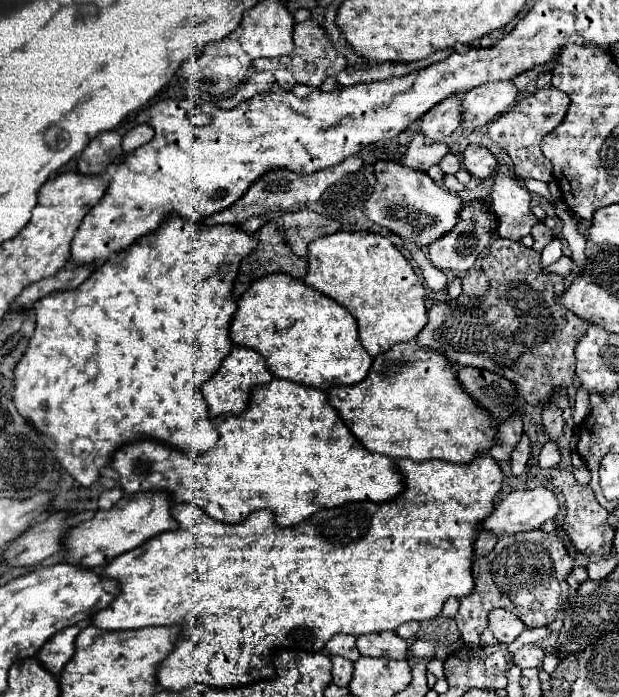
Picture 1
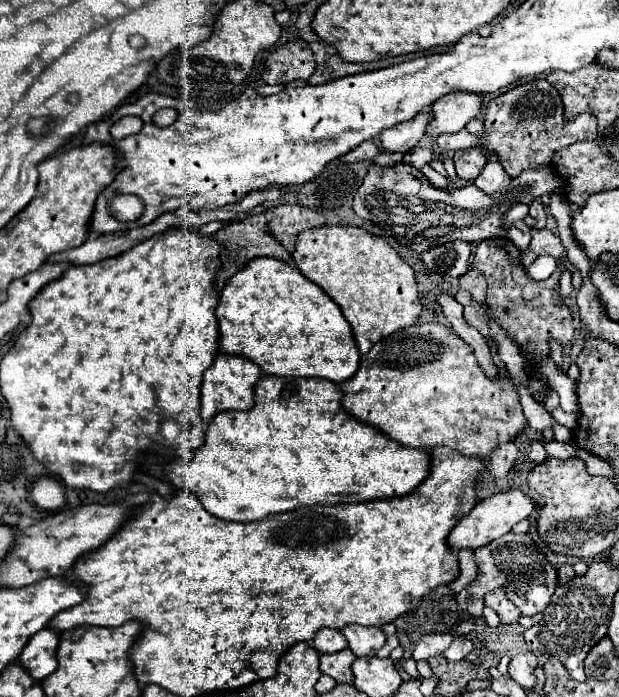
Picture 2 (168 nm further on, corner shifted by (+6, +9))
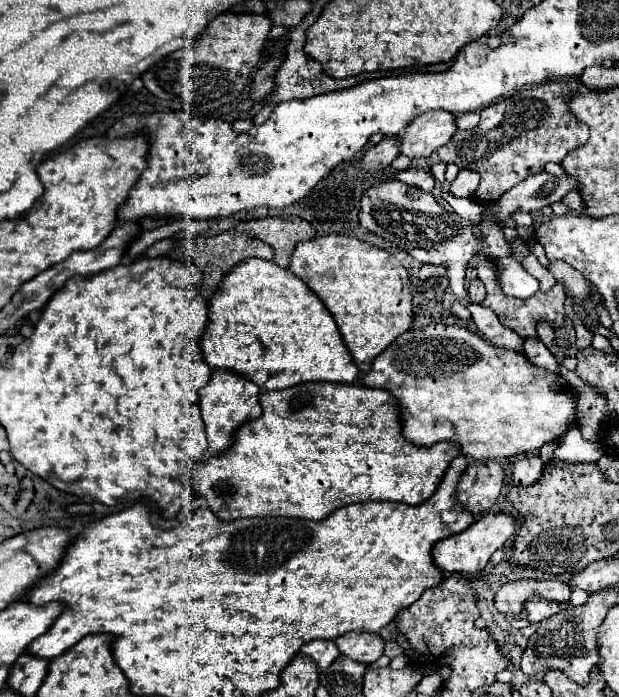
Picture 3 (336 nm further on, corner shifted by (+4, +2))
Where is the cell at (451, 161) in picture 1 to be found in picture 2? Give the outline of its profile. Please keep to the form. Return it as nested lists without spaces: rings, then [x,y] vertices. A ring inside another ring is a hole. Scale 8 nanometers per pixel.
[[[412,148],[410,152],[404,154],[404,162],[416,168],[422,168],[424,164],[428,164],[434,158],[444,158],[442,154],[434,154],[432,150],[424,150],[424,148]]]

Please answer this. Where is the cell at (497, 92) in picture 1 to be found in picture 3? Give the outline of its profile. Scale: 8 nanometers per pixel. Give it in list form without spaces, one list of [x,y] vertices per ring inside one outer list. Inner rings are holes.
[[[444,109],[424,113],[406,127],[406,133],[400,135],[400,151],[410,159],[430,157],[430,153],[434,153],[440,145],[446,145],[456,131],[458,125],[454,113]]]

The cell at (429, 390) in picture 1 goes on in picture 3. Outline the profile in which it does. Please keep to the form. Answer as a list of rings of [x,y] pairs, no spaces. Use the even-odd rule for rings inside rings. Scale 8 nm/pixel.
[[[432,323],[424,329],[410,329],[376,359],[382,359],[382,365],[372,365],[358,383],[370,389],[384,389],[396,397],[402,413],[402,435],[414,445],[430,447],[438,441],[448,441],[456,443],[462,455],[476,461],[502,459],[538,451],[542,445],[560,439],[576,423],[576,395],[560,375],[538,369],[522,353],[498,349],[458,325]]]

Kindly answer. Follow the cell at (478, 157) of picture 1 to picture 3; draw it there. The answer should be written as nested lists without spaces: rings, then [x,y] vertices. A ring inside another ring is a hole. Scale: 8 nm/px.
[[[460,169],[458,177],[450,185],[450,193],[454,197],[474,197],[474,191],[478,189],[480,175],[472,169]]]

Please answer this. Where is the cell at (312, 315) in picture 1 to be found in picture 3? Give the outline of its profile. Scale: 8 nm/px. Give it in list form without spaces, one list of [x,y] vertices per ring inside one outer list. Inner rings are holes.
[[[246,259],[238,263],[222,279],[218,291],[208,301],[208,309],[208,329],[202,335],[202,353],[212,369],[230,369],[266,391],[286,389],[308,381],[354,383],[360,373],[324,303],[304,285],[304,281],[294,277],[290,269],[274,265],[274,261]]]

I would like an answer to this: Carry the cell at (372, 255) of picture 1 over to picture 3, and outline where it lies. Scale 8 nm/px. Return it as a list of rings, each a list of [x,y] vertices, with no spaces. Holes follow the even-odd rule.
[[[328,235],[316,237],[310,241],[302,241],[296,245],[296,251],[290,259],[290,271],[300,277],[326,305],[332,313],[346,347],[350,349],[354,363],[362,373],[366,373],[376,355],[380,355],[398,335],[408,331],[414,323],[412,313],[412,293],[410,293],[410,277],[408,271],[400,265],[400,261],[384,249],[378,249],[370,243],[348,235]]]

